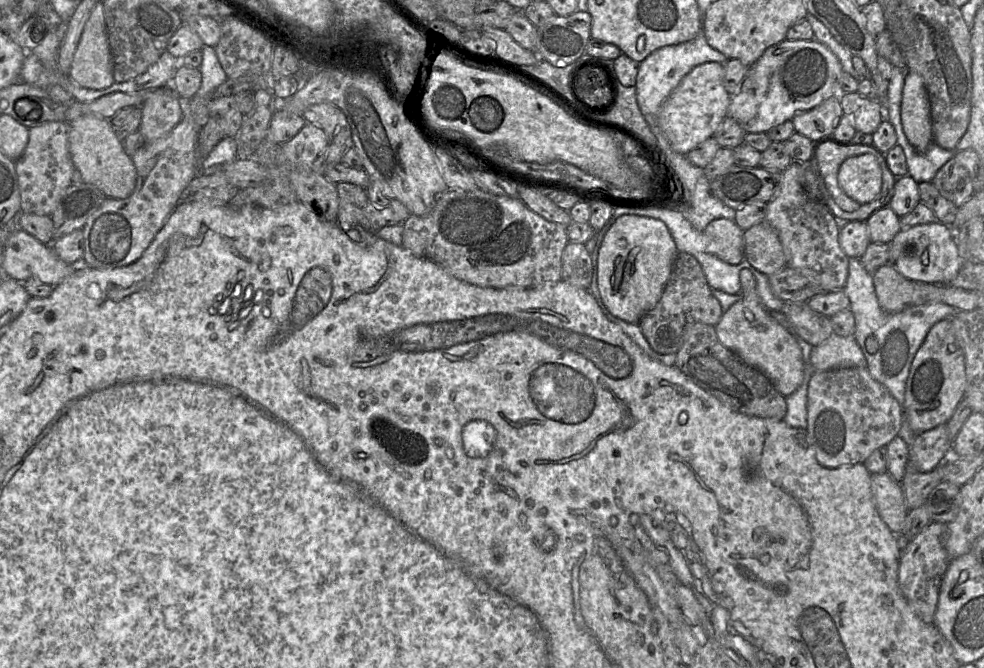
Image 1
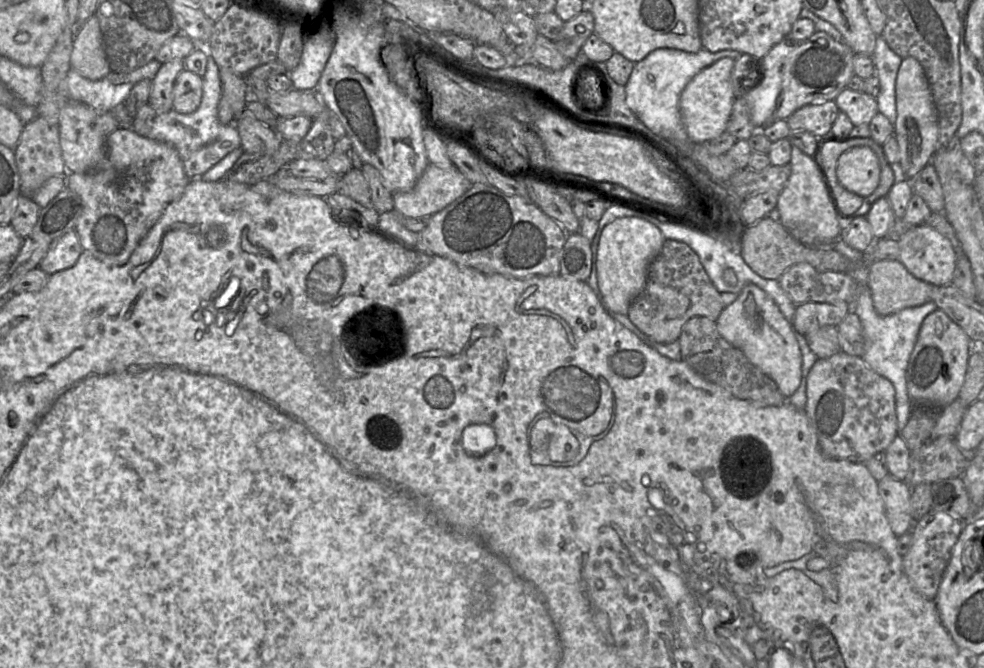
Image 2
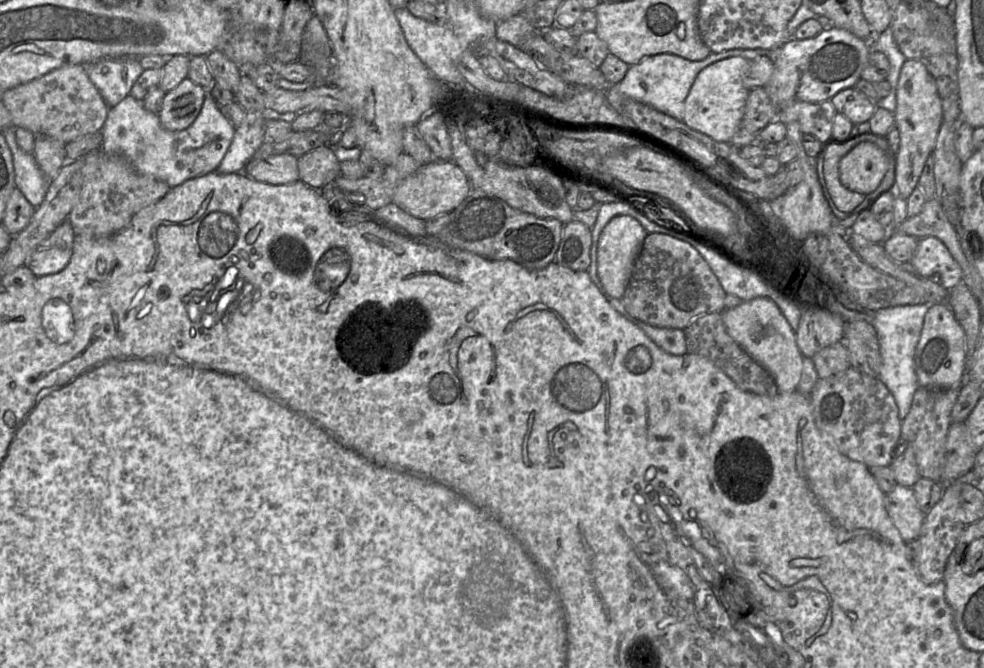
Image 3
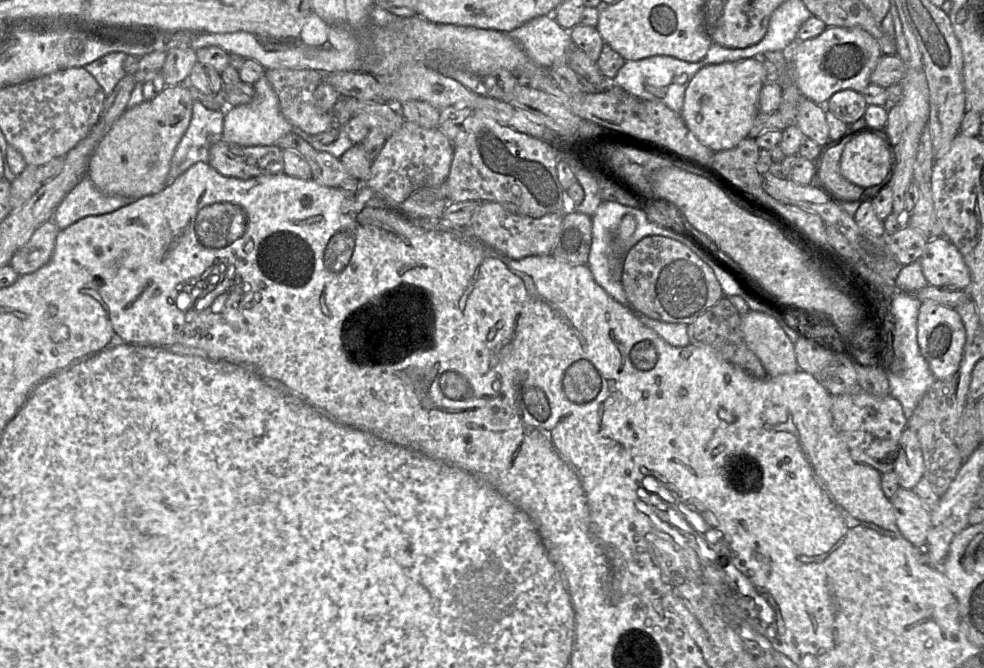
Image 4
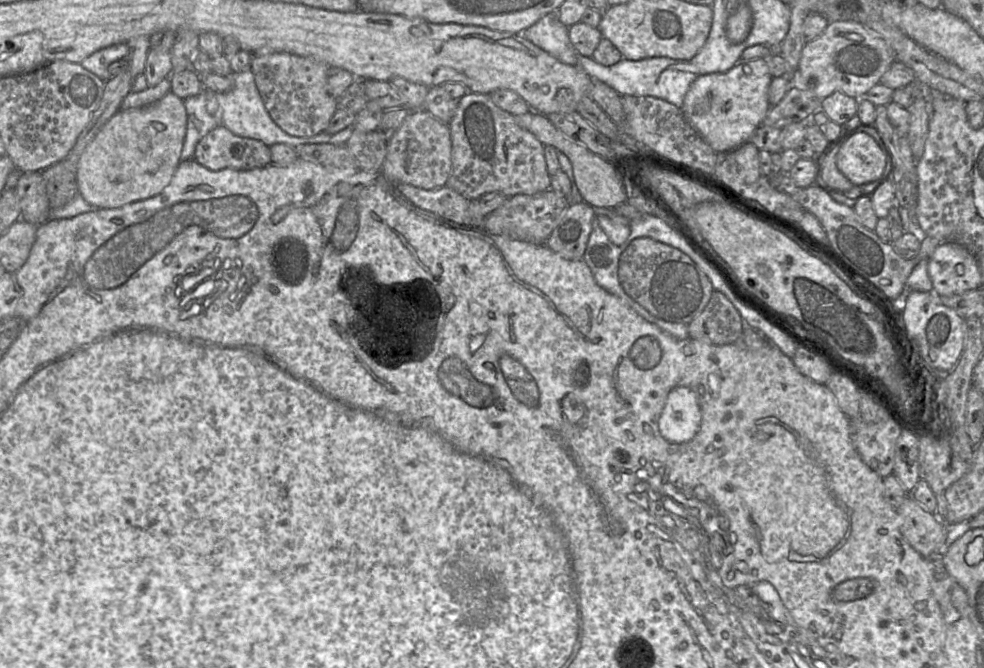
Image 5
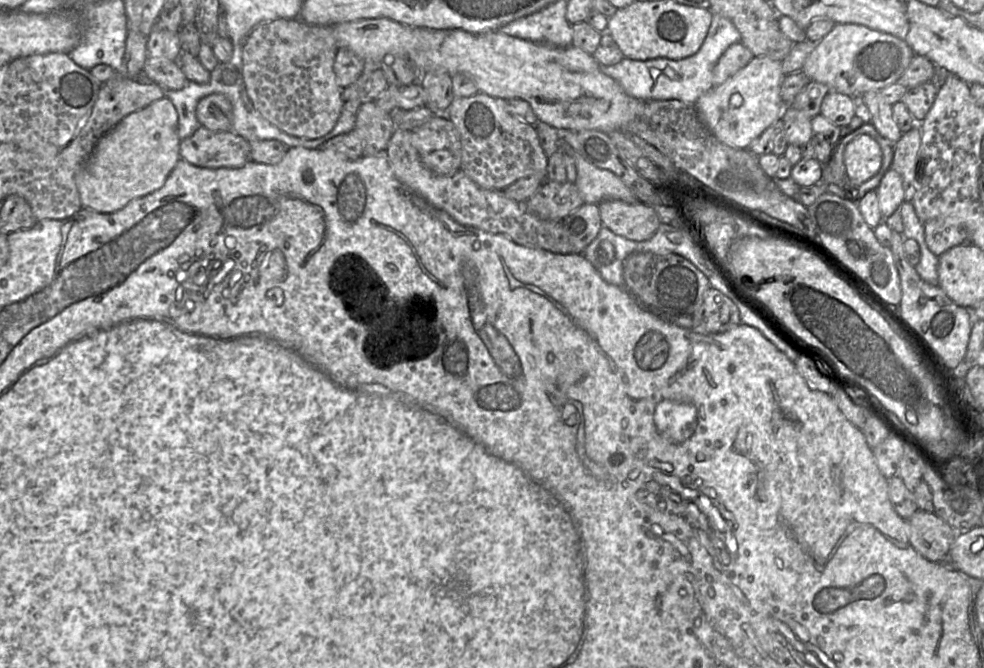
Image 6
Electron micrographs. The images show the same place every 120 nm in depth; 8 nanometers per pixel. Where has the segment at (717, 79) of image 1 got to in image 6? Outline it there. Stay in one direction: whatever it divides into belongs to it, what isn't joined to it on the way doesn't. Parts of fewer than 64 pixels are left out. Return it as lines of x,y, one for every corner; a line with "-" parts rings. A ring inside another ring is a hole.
753,56
751,60
724,83
713,86
695,102
700,120
721,143
737,149
749,149
753,140
758,138
771,124
781,119
786,105
781,95
781,84
784,77
781,61
765,56

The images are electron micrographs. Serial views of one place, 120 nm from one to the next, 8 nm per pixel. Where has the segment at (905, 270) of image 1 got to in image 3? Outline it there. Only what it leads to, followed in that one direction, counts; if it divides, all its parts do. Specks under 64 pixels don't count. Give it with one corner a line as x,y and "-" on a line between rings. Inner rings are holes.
934,236
919,239
910,264
922,276
936,279
951,290
963,279
963,272
946,245

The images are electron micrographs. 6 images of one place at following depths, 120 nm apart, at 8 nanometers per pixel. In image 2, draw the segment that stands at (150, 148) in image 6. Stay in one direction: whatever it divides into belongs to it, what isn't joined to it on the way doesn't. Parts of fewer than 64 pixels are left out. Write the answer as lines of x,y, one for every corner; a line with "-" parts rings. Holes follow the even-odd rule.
184,69
174,83
173,87
173,110
181,114
194,112
202,99
202,77

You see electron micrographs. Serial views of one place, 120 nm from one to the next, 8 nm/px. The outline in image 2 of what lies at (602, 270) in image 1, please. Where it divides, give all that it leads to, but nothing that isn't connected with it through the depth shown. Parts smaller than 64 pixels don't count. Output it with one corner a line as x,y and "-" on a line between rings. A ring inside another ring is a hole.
619,217
604,227
597,250
597,283
601,300
608,310
628,313
632,302
645,288
650,264
665,240
656,225
639,217

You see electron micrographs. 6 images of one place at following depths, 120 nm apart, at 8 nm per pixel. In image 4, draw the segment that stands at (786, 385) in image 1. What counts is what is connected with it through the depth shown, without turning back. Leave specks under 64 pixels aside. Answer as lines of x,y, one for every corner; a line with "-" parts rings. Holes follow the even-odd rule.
749,310
741,316
741,329
748,348
760,360
769,376
792,374
798,371
794,344
774,317

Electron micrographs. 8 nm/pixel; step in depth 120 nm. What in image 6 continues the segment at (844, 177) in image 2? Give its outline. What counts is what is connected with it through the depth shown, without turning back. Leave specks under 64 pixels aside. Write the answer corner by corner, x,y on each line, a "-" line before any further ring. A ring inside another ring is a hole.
862,134
846,145
843,162
850,181
861,184
878,173
882,164
882,151
872,136

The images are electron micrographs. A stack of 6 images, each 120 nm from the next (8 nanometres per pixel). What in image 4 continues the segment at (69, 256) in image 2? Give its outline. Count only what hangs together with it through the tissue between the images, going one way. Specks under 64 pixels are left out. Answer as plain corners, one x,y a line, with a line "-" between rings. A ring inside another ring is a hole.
52,220
44,222
31,239
15,252
9,266
21,276
46,265
53,253
59,231
60,228

